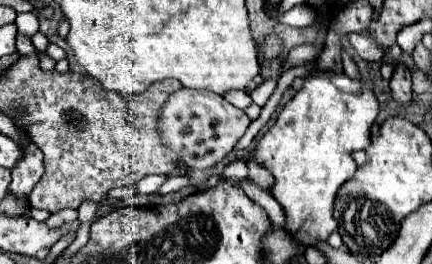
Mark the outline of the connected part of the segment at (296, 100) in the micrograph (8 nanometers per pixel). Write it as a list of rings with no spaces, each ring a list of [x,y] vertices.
[[[314,71],[304,79],[304,87],[284,105],[274,127],[270,127],[258,143],[254,159],[274,175],[276,185],[272,195],[284,207],[288,227],[302,245],[310,245],[316,239],[328,239],[336,229],[336,221],[332,217],[336,193],[356,171],[356,163],[350,153],[370,145],[372,125],[376,123],[378,111],[378,99],[366,77],[352,79],[344,71]]]

